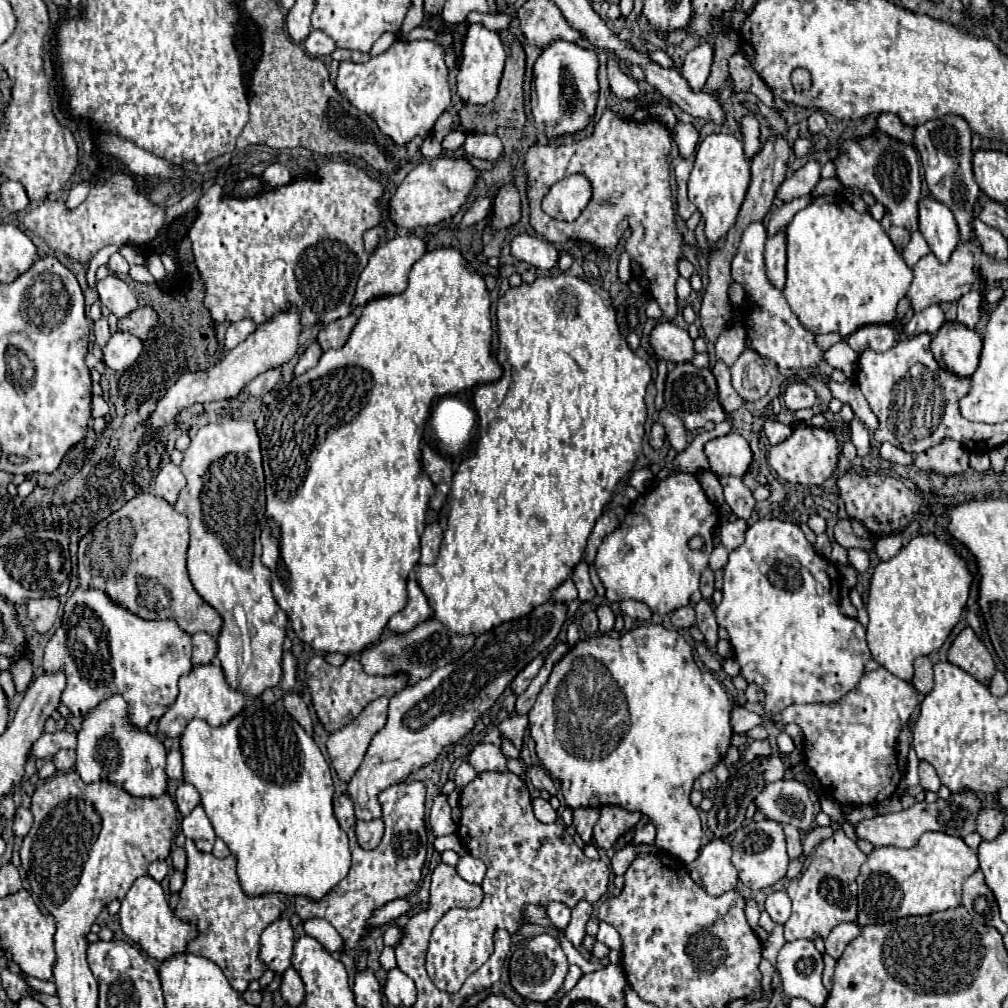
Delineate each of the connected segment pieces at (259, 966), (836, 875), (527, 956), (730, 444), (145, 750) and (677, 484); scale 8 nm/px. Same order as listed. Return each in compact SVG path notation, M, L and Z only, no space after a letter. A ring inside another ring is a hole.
M191 839L185 841L187 851L187 869L185 869L185 887L179 891L181 901L175 913L181 919L195 921L201 931L201 939L195 939L189 945L193 955L211 959L217 963L231 987L239 993L247 991L249 983L259 979L267 965L259 959L259 939L265 927L279 919L285 911L285 895L283 893L265 893L257 897L247 897L239 885L235 871L235 857L229 855L225 859L217 859L211 853L197 851Z
M837 829L833 837L821 841L813 851L813 861L809 857L807 869L803 869L801 877L791 879L787 887L787 895L793 901L793 913L785 923L785 939L827 939L829 931L839 923L855 921L857 915L857 897L849 887L855 885L855 877L859 875L859 867L867 861L867 855L857 849L855 843L841 841L841 831Z
M539 933L529 939L521 939L517 949L509 959L509 981L511 987L525 999L547 1003L563 985L565 975L569 971L569 961L565 951L561 949L559 941L549 933Z
M727 433L705 443L705 455L713 473L743 477L751 465L749 443L739 433Z
M115 693L101 701L97 707L93 707L81 721L81 729L77 731L77 763L75 771L81 775L85 783L97 783L97 781L109 781L121 789L125 789L131 795L137 797L155 797L161 795L167 789L167 775L165 775L165 745L161 739L157 739L155 733L149 733L147 729L139 729L129 719L127 701L123 695Z
M677 473L657 481L657 485L637 501L635 511L631 511L623 521L625 523L619 529L603 537L603 543L599 545L599 553L595 559L595 569L605 587L605 597L611 603L623 601L623 599L641 601L655 615L667 615L683 605L695 605L701 599L699 575L709 563L709 555L713 551L711 537L717 525L717 509L709 503L697 477ZM695 535L699 535L705 541L705 545L699 551L691 551L687 547L687 541Z

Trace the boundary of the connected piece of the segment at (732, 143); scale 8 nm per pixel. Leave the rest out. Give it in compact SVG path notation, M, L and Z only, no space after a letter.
M715 133L705 137L695 153L695 167L689 177L689 201L705 219L705 233L711 247L733 227L751 181L751 161L743 153L743 143L733 135Z

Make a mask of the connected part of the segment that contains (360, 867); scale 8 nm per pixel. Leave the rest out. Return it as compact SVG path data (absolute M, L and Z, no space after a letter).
M403 781L397 785L387 787L379 793L379 803L383 809L383 823L385 833L373 851L365 851L357 845L355 839L355 814L354 803L343 793L333 805L335 817L339 827L349 835L349 849L353 855L351 871L349 875L337 883L323 899L313 901L311 897L297 895L295 907L299 917L311 919L321 917L329 921L337 933L345 941L345 949L353 949L357 941L365 935L367 917L375 907L381 907L393 899L405 899L411 895L421 879L421 869L425 865L425 853L427 853L427 829L425 829L425 783L421 781Z

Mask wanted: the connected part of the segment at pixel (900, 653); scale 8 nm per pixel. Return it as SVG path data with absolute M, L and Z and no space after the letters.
M917 535L893 559L881 561L871 577L869 601L865 605L869 613L867 643L873 659L895 677L911 681L913 661L921 655L939 651L941 645L947 641L949 633L953 631L953 627L957 625L969 597L969 585L971 585L971 575L963 559L955 553L951 545L937 541L933 535Z

